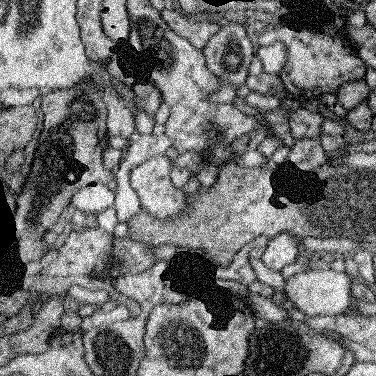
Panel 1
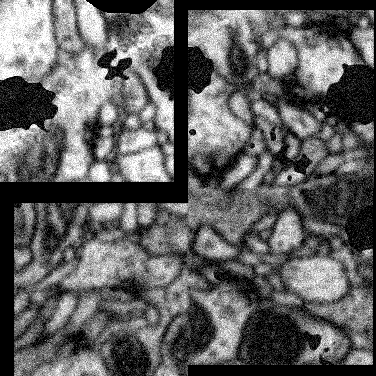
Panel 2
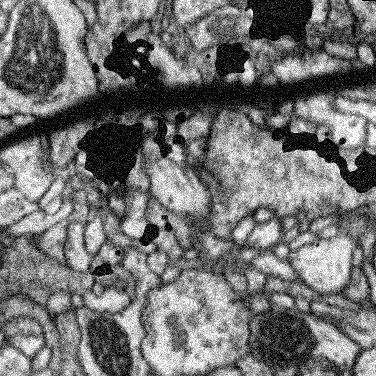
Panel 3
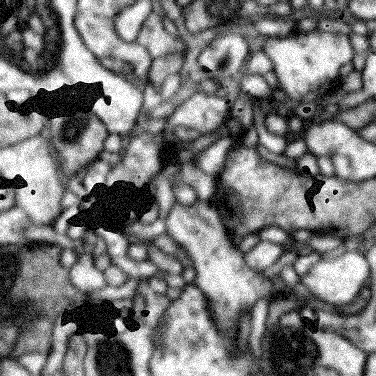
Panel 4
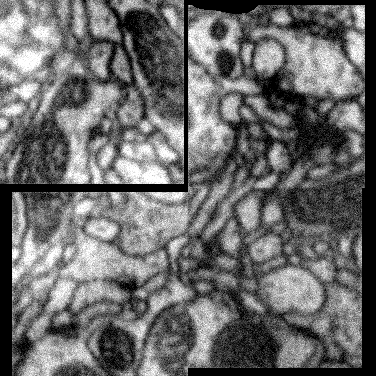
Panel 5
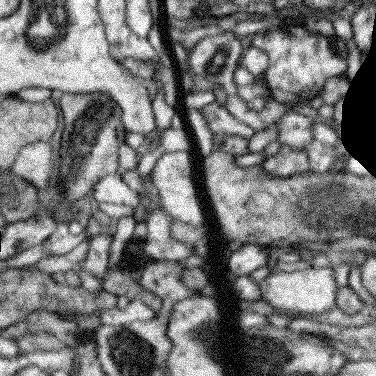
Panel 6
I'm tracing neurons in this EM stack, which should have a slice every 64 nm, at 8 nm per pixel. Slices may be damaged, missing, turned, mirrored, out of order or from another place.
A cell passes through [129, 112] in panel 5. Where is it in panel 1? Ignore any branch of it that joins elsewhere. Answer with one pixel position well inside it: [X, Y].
[148, 97]

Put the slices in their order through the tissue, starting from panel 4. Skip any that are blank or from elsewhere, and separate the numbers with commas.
4, 3, 6, 1, 2, 5

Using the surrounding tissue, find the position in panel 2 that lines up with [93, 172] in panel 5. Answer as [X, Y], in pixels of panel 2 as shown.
[89, 165]

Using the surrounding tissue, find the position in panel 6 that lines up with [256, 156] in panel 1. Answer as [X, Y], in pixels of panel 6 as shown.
[236, 159]

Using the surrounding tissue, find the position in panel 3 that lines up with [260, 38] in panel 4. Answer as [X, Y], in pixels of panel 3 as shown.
[265, 62]

